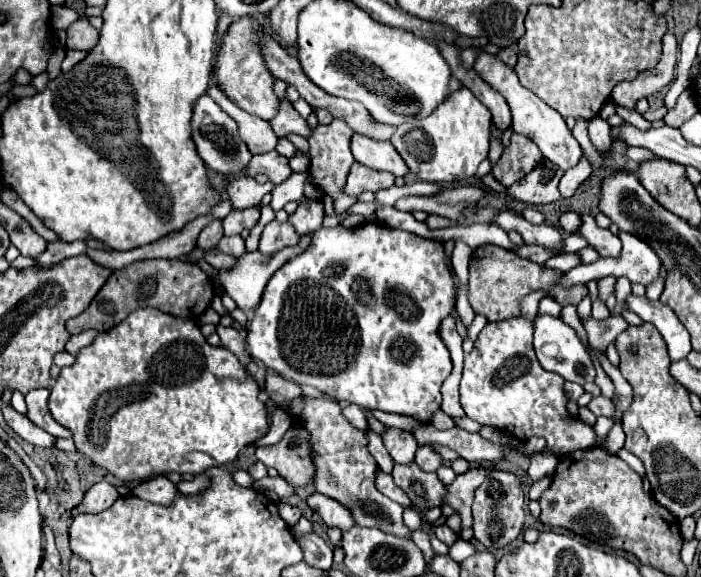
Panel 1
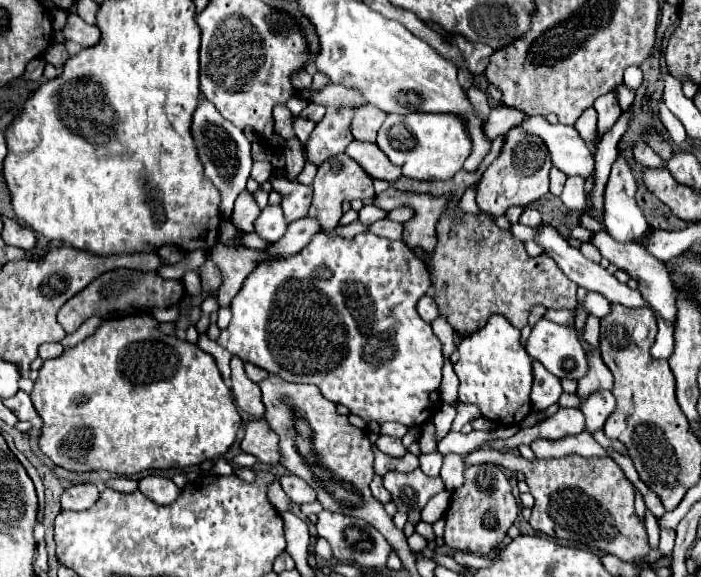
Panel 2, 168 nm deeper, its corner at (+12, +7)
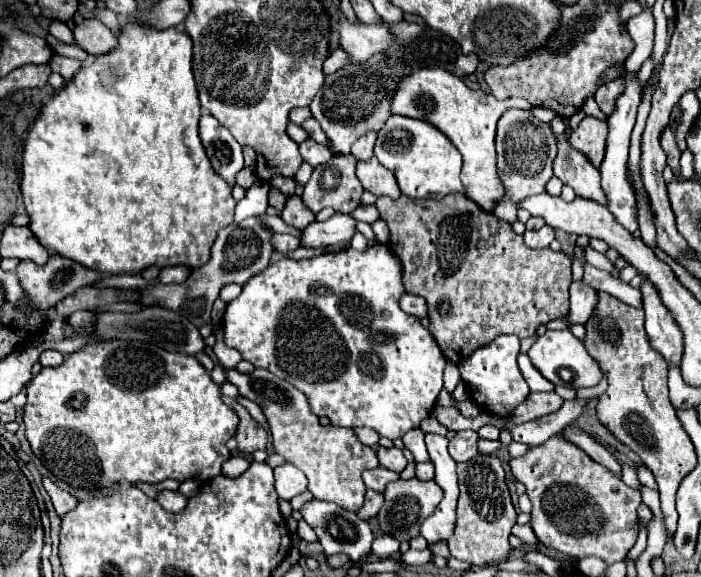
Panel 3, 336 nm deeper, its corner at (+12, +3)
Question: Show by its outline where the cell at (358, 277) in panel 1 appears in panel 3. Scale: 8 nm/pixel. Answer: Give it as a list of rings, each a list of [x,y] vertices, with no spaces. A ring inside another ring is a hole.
[[[386,244],[368,246],[368,250],[364,250],[364,252],[358,252],[352,248],[346,248],[340,252],[326,252],[318,258],[310,258],[310,260],[282,258],[276,264],[270,264],[264,272],[250,278],[250,282],[246,282],[242,286],[240,296],[234,298],[232,302],[228,302],[224,318],[222,318],[224,344],[238,350],[242,354],[242,360],[248,360],[254,368],[266,368],[272,374],[276,374],[278,378],[282,378],[282,380],[290,382],[294,388],[298,388],[308,398],[308,406],[310,406],[312,414],[316,414],[318,418],[326,416],[332,426],[346,426],[346,428],[368,426],[368,428],[376,430],[380,436],[396,440],[396,438],[402,438],[408,430],[418,428],[420,422],[430,416],[432,408],[436,406],[438,392],[442,390],[442,374],[444,374],[444,366],[446,366],[446,358],[444,358],[440,346],[436,344],[436,340],[432,338],[432,334],[420,324],[420,320],[416,316],[410,316],[404,310],[400,310],[398,300],[404,292],[406,290],[402,284],[402,266],[400,266],[398,258],[394,258],[394,254],[388,250]]]

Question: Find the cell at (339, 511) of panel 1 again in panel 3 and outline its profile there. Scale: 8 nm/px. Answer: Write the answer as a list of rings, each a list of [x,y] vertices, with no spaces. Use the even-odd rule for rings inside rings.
[[[294,464],[276,466],[274,468],[274,488],[282,500],[292,500],[296,494],[306,490],[306,476]]]

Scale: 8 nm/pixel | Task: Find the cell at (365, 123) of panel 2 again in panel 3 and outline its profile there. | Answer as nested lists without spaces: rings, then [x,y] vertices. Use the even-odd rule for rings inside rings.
[[[364,134],[360,140],[354,142],[352,156],[356,160],[370,160],[374,156],[374,142],[376,142],[376,134]]]

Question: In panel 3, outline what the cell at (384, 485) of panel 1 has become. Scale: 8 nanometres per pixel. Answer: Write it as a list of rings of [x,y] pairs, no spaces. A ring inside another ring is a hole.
[[[366,490],[366,498],[364,498],[364,504],[362,508],[356,512],[362,520],[370,520],[378,514],[380,506],[384,504],[384,496],[382,494],[376,494],[374,490]]]

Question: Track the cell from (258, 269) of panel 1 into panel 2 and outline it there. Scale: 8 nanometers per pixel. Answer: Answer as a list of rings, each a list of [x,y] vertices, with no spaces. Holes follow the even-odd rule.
[[[312,218],[296,220],[292,224],[288,224],[286,234],[278,242],[270,244],[266,248],[266,252],[270,256],[294,256],[312,240],[312,236],[316,232],[320,232],[320,226],[316,220],[312,220]]]

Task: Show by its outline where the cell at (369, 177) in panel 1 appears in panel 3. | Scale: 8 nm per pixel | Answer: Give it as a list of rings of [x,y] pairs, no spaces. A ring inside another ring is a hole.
[[[352,154],[334,156],[328,164],[318,166],[304,188],[304,204],[314,214],[326,206],[350,214],[360,206],[360,196],[364,192],[354,170],[356,158],[352,158]]]

